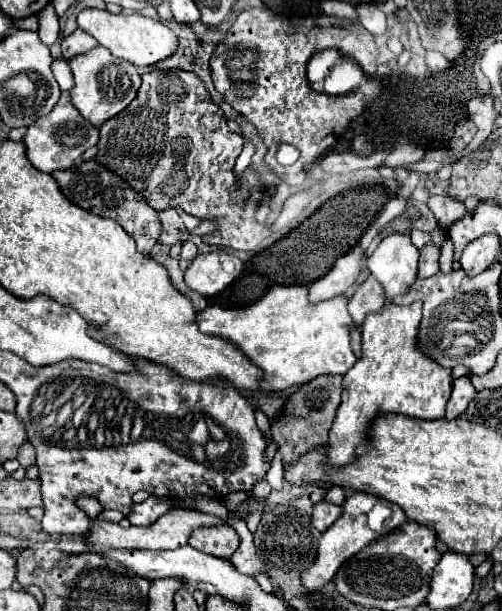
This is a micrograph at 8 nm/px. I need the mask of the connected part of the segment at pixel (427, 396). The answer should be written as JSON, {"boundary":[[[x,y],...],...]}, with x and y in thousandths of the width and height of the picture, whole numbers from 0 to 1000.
{"boundary":[[[839,494],[811,501],[767,498],[755,511],[735,511],[719,534],[723,583],[683,615],[679,664],[655,707],[651,756],[687,763],[707,753],[707,733],[731,723],[739,687],[763,674],[791,674],[839,687],[886,684],[886,661],[898,648],[898,606],[847,583],[831,563],[839,527]]]}

